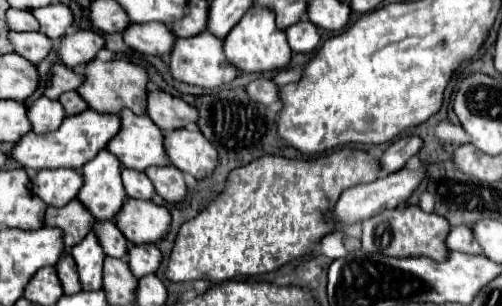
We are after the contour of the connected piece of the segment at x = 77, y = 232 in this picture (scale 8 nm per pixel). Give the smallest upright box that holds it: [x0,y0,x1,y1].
[44,199,94,251]

